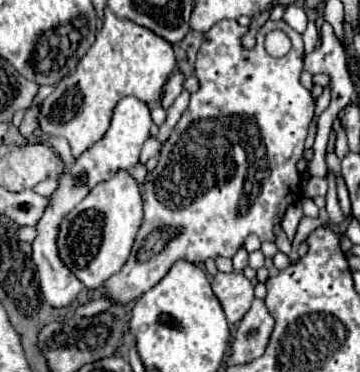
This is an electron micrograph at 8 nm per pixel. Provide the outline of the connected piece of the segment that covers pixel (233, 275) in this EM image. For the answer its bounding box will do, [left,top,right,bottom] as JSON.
[212,272,254,324]

